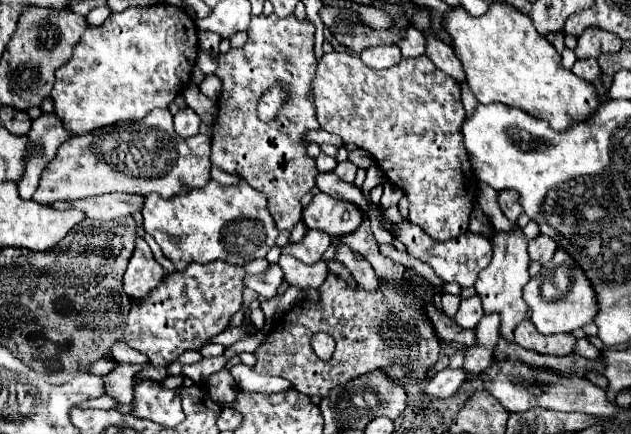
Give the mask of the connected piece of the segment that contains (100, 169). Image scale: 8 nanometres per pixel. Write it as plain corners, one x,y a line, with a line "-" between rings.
154,109
146,119
138,123
118,123
88,131
84,135
74,135
66,143
58,147
56,157
44,167
40,175
40,185
32,197
38,205
52,205
58,201
74,201
92,195
106,193
132,193
132,195
148,195
158,193
164,199
176,197
182,189
194,191
202,189
210,181
210,137
194,135
182,139
172,127
172,115
168,109

